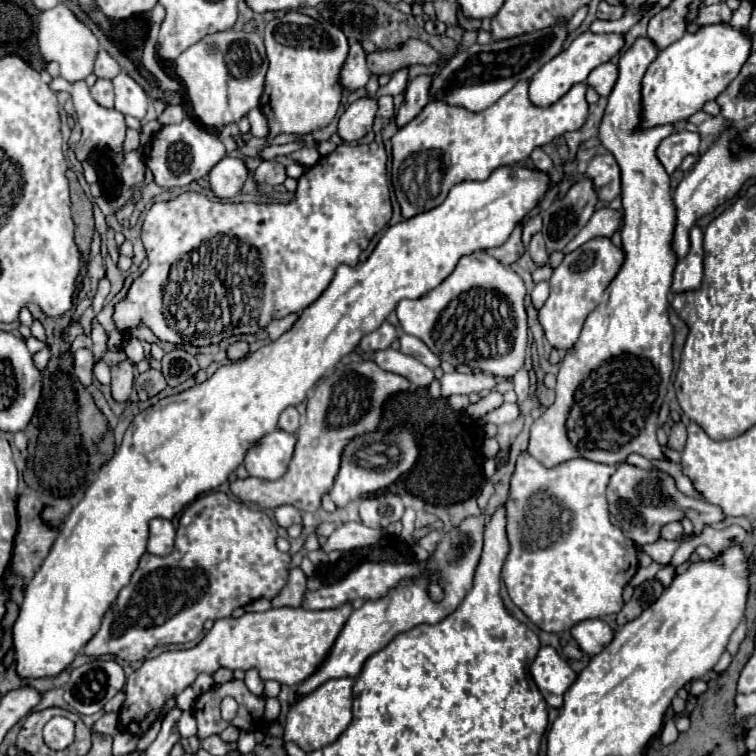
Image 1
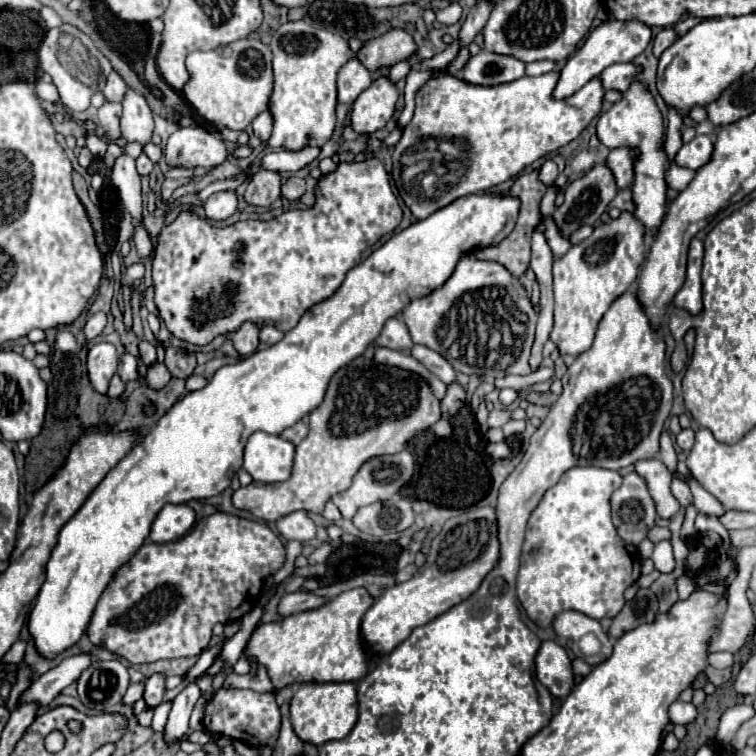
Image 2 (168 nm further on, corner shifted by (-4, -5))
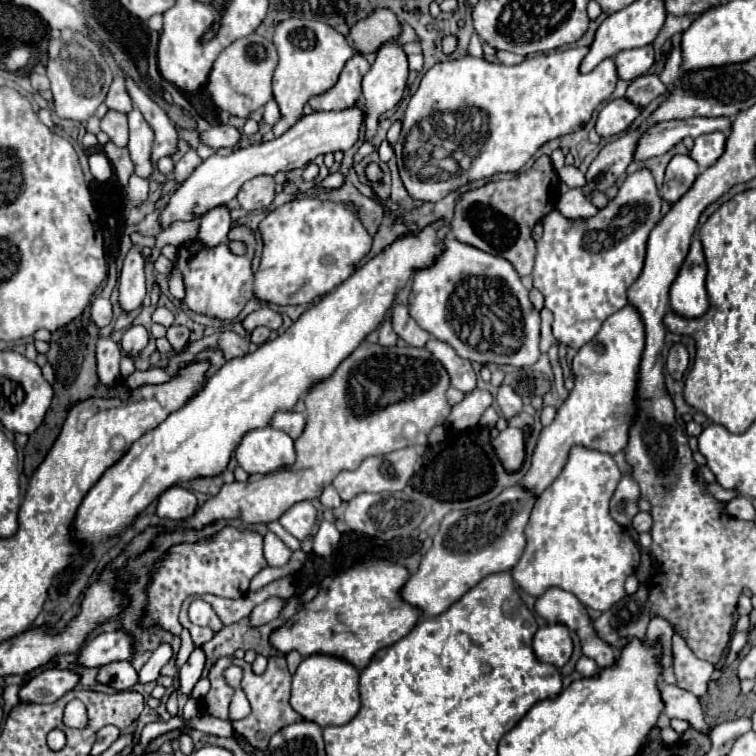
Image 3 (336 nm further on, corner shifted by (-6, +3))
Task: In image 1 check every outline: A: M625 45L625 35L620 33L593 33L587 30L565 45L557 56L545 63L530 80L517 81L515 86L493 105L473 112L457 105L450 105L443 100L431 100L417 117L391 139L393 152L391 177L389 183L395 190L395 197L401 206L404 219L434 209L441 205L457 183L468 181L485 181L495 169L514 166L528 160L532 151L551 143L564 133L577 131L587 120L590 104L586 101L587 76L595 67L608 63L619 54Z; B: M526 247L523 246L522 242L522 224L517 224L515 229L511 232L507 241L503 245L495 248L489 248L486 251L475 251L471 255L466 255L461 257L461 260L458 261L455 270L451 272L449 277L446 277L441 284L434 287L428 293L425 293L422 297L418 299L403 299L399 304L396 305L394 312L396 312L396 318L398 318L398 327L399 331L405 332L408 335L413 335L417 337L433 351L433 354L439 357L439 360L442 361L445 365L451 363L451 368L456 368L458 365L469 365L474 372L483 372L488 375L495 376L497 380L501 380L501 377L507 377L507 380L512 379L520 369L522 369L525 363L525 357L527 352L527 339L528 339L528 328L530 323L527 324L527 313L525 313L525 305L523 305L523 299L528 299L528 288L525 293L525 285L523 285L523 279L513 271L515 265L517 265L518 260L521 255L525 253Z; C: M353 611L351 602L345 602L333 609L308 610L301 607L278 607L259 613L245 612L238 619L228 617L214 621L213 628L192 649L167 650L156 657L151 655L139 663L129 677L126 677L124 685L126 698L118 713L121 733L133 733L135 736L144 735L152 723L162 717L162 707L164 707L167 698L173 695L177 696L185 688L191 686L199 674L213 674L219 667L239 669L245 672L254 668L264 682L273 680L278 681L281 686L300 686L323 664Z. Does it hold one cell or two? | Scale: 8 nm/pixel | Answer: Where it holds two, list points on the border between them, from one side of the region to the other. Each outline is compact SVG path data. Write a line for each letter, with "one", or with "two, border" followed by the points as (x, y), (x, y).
A: two, border (530, 80), (527, 88), (528, 98), (541, 106), (556, 101), (573, 84), (585, 82)
B: two, border (485, 251), (503, 264), (512, 266)
C: one

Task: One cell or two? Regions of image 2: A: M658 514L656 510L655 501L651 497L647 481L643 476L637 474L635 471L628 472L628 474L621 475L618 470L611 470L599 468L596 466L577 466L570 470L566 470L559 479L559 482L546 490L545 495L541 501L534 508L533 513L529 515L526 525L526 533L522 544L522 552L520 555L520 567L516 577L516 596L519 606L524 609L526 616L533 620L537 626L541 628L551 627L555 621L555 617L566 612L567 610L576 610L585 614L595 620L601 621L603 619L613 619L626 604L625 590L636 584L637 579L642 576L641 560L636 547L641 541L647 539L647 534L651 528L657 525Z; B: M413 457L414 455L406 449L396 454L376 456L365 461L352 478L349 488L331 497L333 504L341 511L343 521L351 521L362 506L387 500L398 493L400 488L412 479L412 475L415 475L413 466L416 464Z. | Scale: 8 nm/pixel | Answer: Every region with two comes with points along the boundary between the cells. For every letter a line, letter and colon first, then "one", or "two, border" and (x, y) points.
A: two, border (622, 475), (621, 483), (612, 492), (609, 499), (611, 521), (616, 531), (635, 547)
B: one

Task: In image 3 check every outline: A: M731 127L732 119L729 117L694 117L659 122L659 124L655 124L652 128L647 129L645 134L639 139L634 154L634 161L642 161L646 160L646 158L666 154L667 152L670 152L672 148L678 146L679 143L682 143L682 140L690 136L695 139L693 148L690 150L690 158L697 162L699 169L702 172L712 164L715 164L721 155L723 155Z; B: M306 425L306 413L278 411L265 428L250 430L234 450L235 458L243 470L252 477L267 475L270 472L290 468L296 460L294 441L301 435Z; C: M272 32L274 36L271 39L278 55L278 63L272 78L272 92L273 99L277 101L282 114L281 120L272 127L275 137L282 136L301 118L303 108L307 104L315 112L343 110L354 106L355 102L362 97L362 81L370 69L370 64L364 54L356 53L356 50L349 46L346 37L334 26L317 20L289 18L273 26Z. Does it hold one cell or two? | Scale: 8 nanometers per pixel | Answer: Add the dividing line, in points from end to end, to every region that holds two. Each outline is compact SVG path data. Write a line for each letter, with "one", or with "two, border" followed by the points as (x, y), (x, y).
A: two, border (727, 133), (716, 130), (702, 133), (694, 138)
B: two, border (270, 425), (276, 429), (281, 429), (294, 440)
C: two, border (355, 52), (342, 67), (335, 83), (325, 91), (312, 96), (307, 101), (308, 103)

